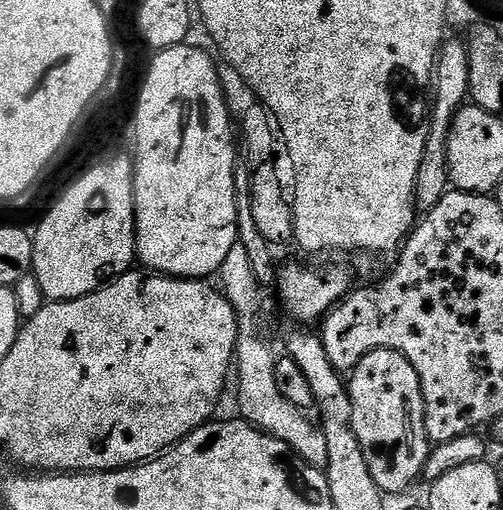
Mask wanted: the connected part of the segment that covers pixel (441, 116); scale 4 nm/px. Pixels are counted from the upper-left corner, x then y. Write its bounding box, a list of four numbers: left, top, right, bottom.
[416,39,470,213]

